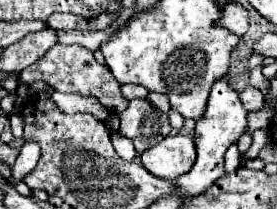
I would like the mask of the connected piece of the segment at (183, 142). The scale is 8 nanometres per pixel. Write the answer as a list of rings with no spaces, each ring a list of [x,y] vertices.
[[[176,133],[168,135],[158,145],[142,153],[142,165],[156,177],[176,179],[192,169],[196,161],[196,147],[192,137]]]

